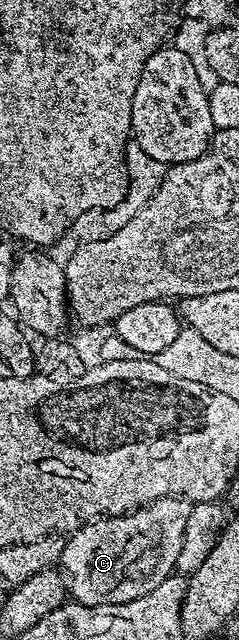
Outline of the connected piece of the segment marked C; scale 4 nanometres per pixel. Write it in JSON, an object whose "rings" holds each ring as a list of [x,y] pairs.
{"rings":[[[166,497],[141,506],[123,517],[100,518],[76,529],[64,541],[58,562],[67,579],[69,596],[77,604],[84,606],[112,606],[114,603],[133,602],[154,591],[175,572],[182,547],[182,535],[185,534],[186,520],[190,513],[191,504],[185,499]]]}

